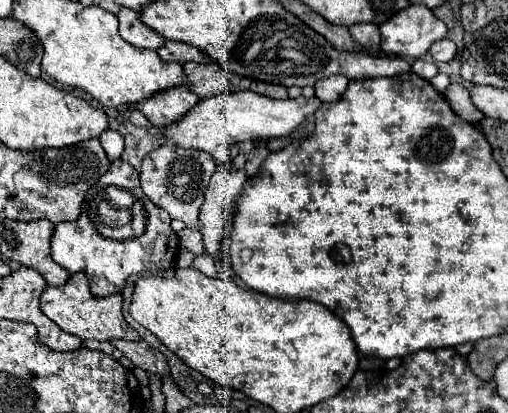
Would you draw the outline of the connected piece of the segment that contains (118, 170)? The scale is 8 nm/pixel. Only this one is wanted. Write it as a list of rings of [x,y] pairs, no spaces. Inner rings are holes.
[[[117,159],[117,161],[111,163],[109,171],[101,177],[101,185],[115,185],[119,189],[127,189],[127,191],[135,193],[135,197],[139,201],[145,199],[145,195],[143,195],[143,191],[139,187],[139,175],[137,175],[137,171],[129,163],[125,163],[121,159]]]

